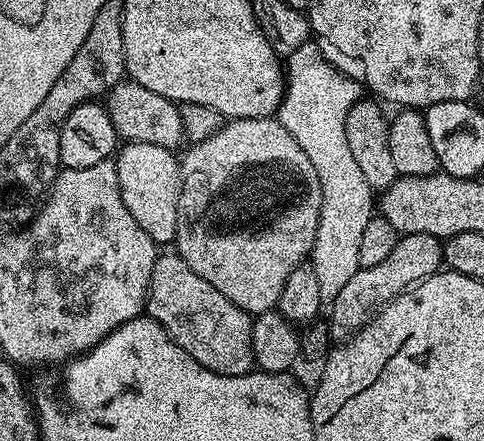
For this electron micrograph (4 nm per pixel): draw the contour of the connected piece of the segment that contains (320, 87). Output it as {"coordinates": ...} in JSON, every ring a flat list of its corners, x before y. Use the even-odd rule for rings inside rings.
{"coordinates":[[309,40,301,48,297,48,297,52,286,55,285,89,277,120,283,125,285,132,289,132,289,136,293,136,297,144,301,144,301,152,309,156,309,164,313,164,313,169,317,171,317,180,321,180,323,204,309,264,317,272,317,281,321,283,321,296,327,304,334,302,337,292,341,292,341,288,345,288,345,284,349,284,349,280,353,280,353,276,361,269,361,238,365,233,365,226,373,217,373,191,357,165,357,159,353,157,347,135,347,117,359,105,364,94,364,87,347,75,339,73,329,64,329,60,325,60,318,41]]}

